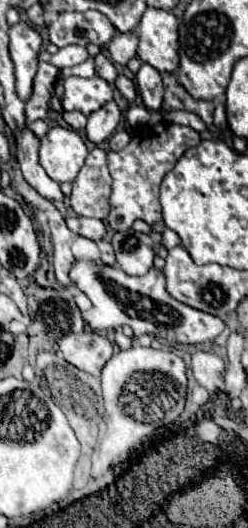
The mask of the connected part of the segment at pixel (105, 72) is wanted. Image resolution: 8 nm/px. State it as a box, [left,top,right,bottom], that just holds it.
[94,53,118,83]

